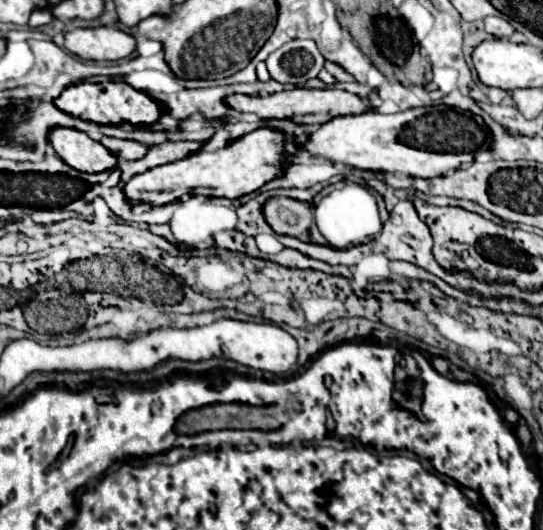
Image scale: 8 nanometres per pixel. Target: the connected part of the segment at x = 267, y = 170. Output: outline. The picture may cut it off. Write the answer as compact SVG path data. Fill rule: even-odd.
M259 128L217 152L211 154L197 152L183 160L155 166L147 172L135 174L123 186L123 194L133 204L151 204L151 206L163 206L175 202L183 194L203 194L211 198L237 200L245 194L259 190L265 182L281 176L283 160L287 158L287 152L283 148L285 142L287 136L283 132L271 128Z

